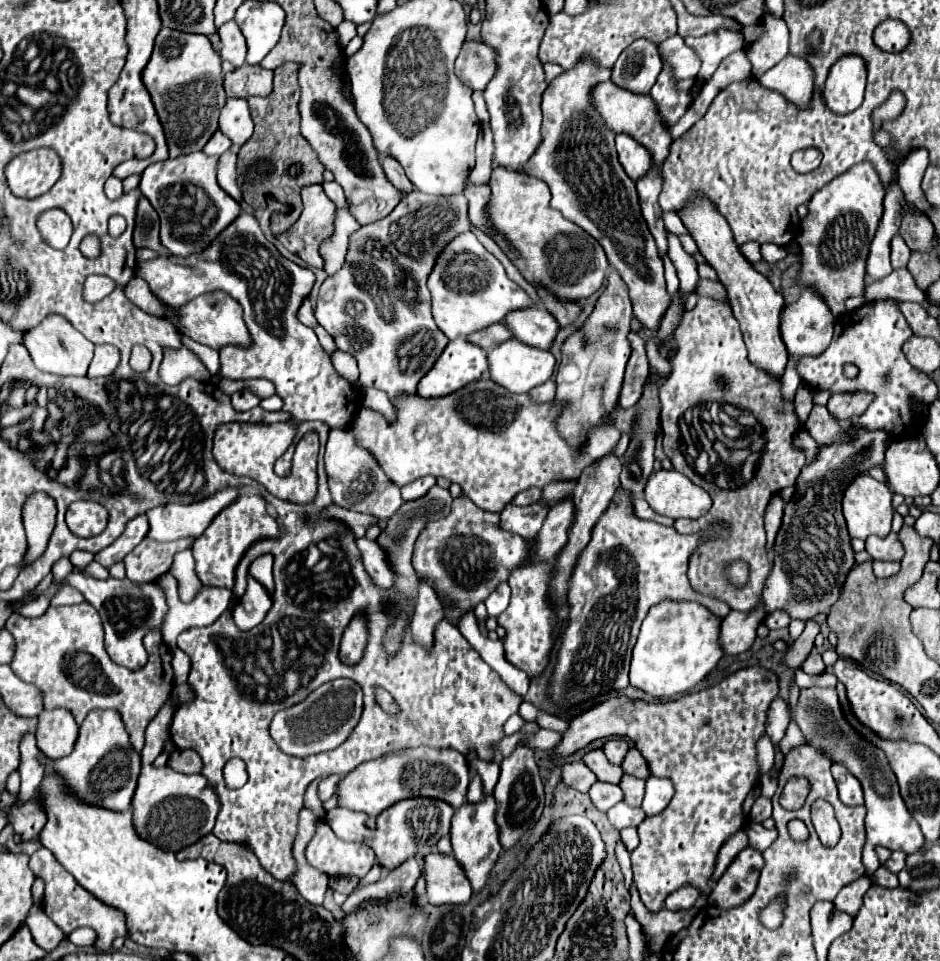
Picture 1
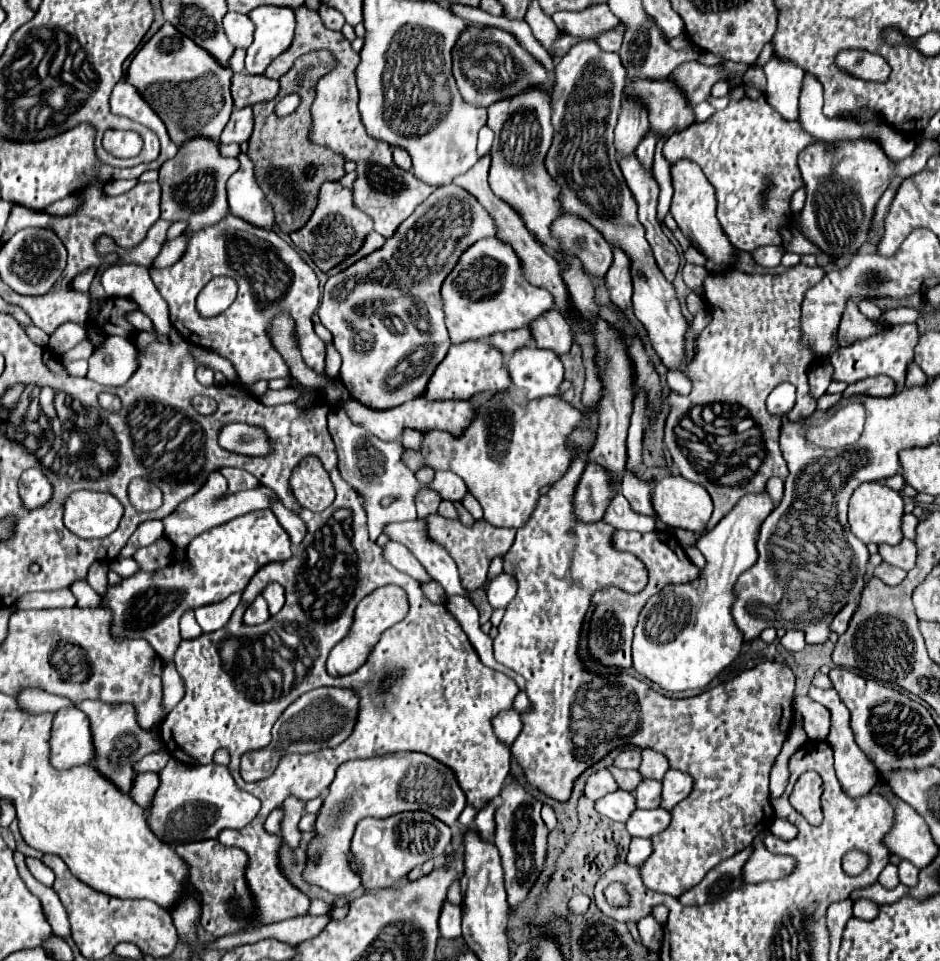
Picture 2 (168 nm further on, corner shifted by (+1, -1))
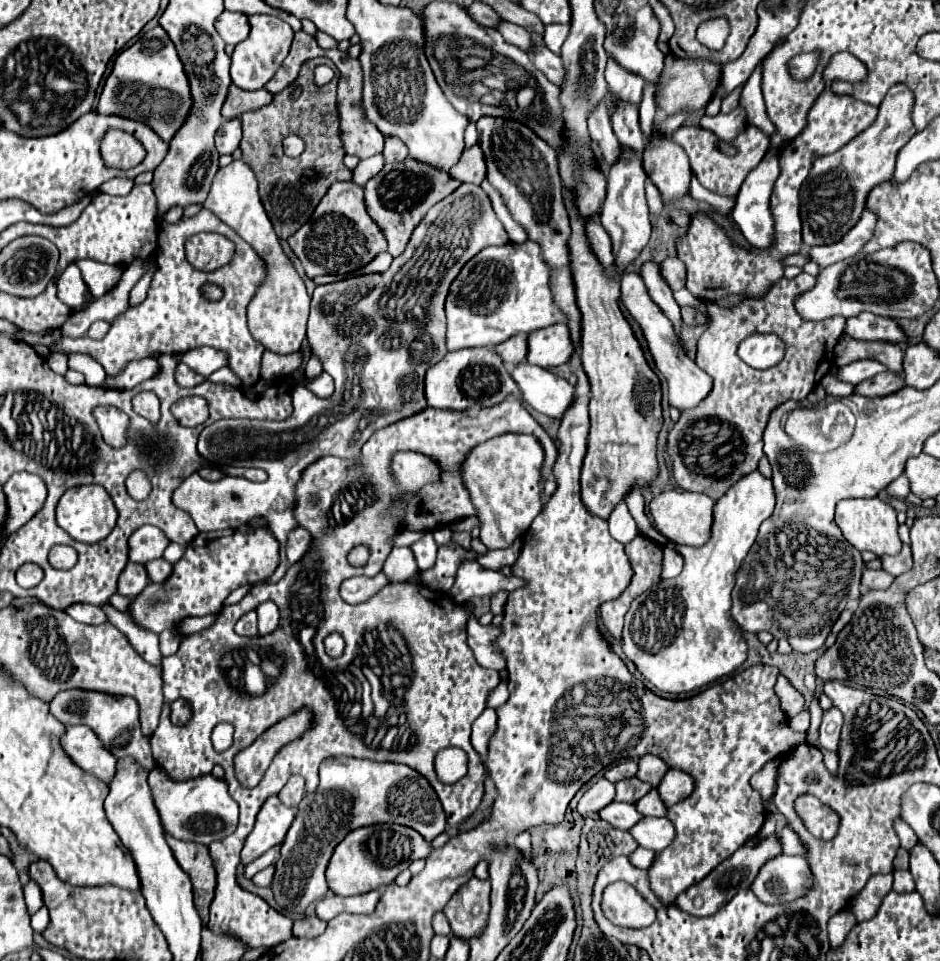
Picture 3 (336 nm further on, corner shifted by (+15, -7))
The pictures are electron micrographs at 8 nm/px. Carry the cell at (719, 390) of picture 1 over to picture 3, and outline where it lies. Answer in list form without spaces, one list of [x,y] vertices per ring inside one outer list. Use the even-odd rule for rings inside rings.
[[[799,273],[795,279],[779,279],[769,287],[769,295],[765,299],[743,299],[733,307],[719,307],[717,303],[705,303],[707,313],[709,313],[709,325],[705,333],[697,341],[697,357],[695,363],[713,377],[713,389],[709,395],[693,409],[681,411],[681,417],[673,423],[667,435],[667,453],[673,463],[673,477],[677,485],[685,491],[699,491],[707,493],[711,499],[721,499],[725,491],[741,479],[741,475],[747,475],[749,471],[757,471],[757,463],[763,457],[763,429],[767,425],[767,419],[775,407],[779,407],[785,401],[803,401],[807,393],[821,381],[823,375],[829,373],[833,367],[833,347],[839,339],[839,335],[845,329],[845,319],[843,317],[831,317],[825,321],[803,321],[795,307],[793,301],[801,291],[807,291],[809,287],[815,285],[815,277],[807,273]],[[753,333],[775,333],[777,337],[783,339],[785,343],[785,357],[781,363],[777,363],[771,369],[757,371],[749,367],[739,355],[739,343],[753,335]]]

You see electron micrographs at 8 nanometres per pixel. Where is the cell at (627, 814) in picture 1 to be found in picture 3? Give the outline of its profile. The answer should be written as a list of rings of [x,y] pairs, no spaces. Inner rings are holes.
[[[643,817],[641,823],[635,823],[629,833],[637,839],[639,847],[661,851],[673,841],[673,825],[667,817]]]

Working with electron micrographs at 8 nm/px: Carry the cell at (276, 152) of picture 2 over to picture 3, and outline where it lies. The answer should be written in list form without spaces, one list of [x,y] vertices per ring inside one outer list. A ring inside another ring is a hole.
[[[315,57],[301,65],[297,85],[301,87],[299,105],[289,101],[289,89],[283,89],[281,93],[273,95],[273,101],[257,111],[249,111],[241,115],[243,121],[243,139],[241,139],[241,151],[243,161],[253,169],[257,181],[259,181],[259,195],[261,203],[277,231],[279,239],[291,237],[305,221],[311,217],[313,209],[335,181],[351,181],[351,171],[343,165],[343,147],[339,141],[339,119],[337,119],[337,69],[335,79],[323,87],[317,87],[313,83],[313,69],[315,65],[329,65],[335,69],[335,65],[327,57]],[[287,135],[299,135],[305,141],[305,151],[289,159],[283,153],[281,141]]]

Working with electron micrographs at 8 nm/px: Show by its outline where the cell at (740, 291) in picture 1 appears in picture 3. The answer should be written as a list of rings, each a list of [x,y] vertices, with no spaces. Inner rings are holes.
[[[651,137],[645,153],[643,167],[647,177],[659,189],[663,203],[675,201],[689,193],[691,167],[685,151],[669,137]]]

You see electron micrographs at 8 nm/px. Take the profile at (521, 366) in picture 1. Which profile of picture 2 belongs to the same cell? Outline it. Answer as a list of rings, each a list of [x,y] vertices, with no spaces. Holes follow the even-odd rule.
[[[539,347],[519,349],[507,361],[513,385],[527,391],[527,399],[539,397],[559,397],[559,385],[563,383],[563,365],[559,357],[551,351]]]

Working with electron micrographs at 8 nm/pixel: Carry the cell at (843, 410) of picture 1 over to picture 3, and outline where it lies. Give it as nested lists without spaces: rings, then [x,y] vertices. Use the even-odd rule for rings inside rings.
[[[885,371],[881,375],[875,375],[873,379],[867,379],[855,385],[855,393],[863,397],[885,397],[899,391],[901,387],[903,387],[903,377],[897,373]]]

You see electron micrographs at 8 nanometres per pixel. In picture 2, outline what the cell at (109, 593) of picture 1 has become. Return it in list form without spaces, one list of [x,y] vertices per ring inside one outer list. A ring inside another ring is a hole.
[[[273,511],[247,513],[197,535],[187,547],[187,567],[183,563],[171,563],[157,571],[141,571],[135,577],[123,579],[121,585],[109,587],[103,607],[115,613],[115,635],[147,639],[161,659],[171,661],[181,643],[179,619],[185,611],[219,603],[233,593],[243,593],[249,579],[263,565],[287,561],[291,555],[291,539]]]

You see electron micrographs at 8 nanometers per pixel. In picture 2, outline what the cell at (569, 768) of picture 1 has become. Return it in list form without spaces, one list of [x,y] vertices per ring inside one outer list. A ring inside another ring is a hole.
[[[603,769],[603,771],[597,771],[593,773],[589,779],[587,779],[587,785],[585,785],[585,797],[589,797],[591,801],[597,801],[601,797],[605,797],[607,793],[613,793],[617,791],[617,783],[613,779],[613,775]]]

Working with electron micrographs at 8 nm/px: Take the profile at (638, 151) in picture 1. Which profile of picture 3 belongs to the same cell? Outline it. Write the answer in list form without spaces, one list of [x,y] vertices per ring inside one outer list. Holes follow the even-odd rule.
[[[609,59],[607,69],[605,69],[605,79],[609,83],[609,91],[605,97],[609,117],[621,103],[633,103],[635,107],[641,105],[643,87],[645,87],[643,77],[621,69],[613,59]]]

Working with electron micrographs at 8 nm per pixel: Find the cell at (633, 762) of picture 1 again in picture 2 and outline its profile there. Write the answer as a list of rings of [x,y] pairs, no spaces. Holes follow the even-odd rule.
[[[643,749],[643,763],[641,763],[639,771],[643,773],[645,779],[661,781],[663,775],[667,773],[667,769],[669,769],[669,761],[665,755],[651,751],[651,749]]]

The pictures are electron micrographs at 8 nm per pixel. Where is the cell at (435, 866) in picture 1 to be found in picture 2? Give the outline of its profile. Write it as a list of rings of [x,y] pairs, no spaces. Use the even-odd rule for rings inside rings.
[[[445,901],[443,913],[439,919],[439,929],[441,929],[441,937],[445,939],[461,937],[461,907],[455,907]]]

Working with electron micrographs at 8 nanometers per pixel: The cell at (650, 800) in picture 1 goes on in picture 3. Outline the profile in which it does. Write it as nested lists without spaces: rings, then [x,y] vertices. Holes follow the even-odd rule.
[[[669,769],[659,783],[659,795],[665,807],[671,807],[685,799],[693,791],[693,779],[677,769]]]

